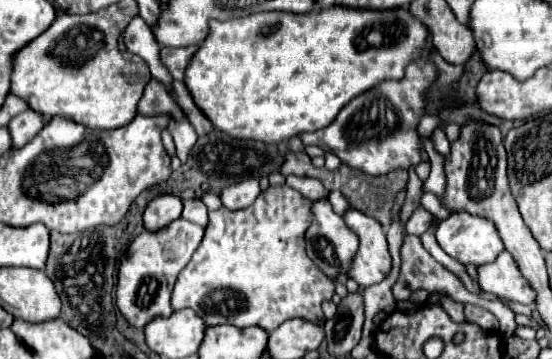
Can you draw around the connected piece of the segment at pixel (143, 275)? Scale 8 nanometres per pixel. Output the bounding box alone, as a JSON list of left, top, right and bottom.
[115,218,205,330]

